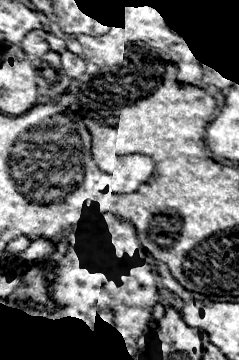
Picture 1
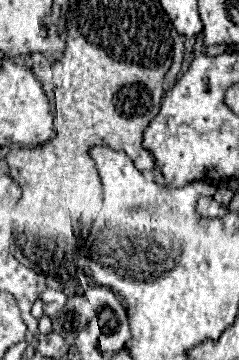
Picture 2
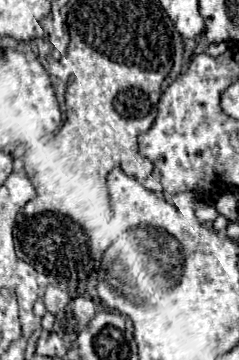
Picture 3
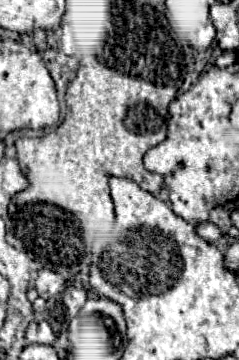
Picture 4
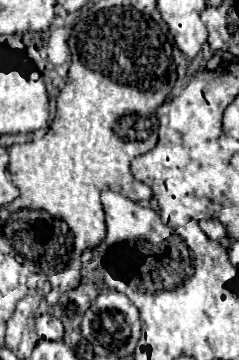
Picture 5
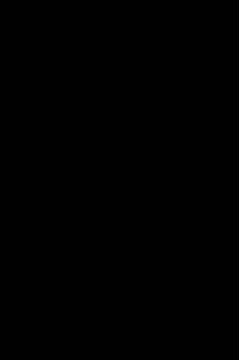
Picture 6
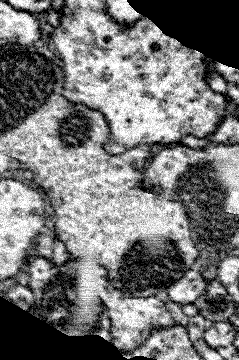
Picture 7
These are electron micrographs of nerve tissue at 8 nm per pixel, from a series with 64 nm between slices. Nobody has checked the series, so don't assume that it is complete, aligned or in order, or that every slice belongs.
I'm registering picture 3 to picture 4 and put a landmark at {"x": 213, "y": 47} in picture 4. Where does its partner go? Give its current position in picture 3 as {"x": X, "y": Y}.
{"x": 203, "y": 34}

